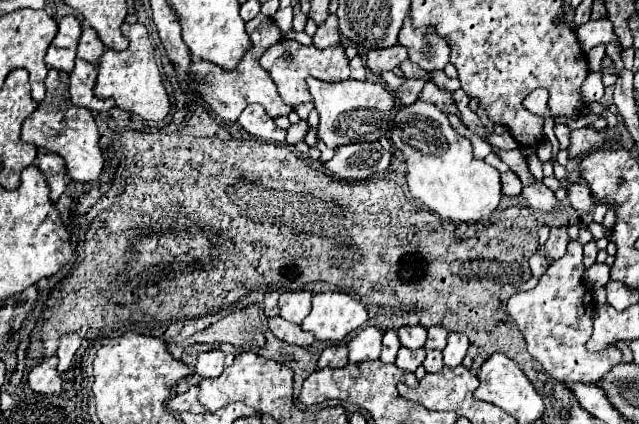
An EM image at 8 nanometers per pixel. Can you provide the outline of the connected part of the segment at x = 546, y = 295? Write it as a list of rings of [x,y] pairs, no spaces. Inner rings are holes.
[[[573,240],[567,246],[567,254],[549,264],[533,290],[519,292],[507,302],[507,310],[523,334],[529,354],[547,374],[567,386],[579,382],[595,384],[621,362],[621,352],[615,346],[609,346],[603,352],[589,352],[585,348],[593,331],[594,304],[593,292],[583,282],[583,270],[583,246]]]

